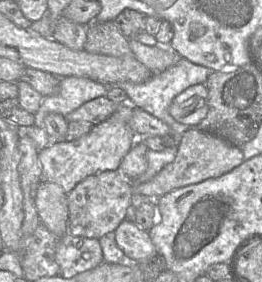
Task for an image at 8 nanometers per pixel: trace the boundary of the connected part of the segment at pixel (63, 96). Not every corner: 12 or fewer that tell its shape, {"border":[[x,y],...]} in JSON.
{"border":[[60,77],[55,95],[44,96],[34,114],[44,128],[48,113],[68,115],[106,96],[106,85],[87,77]]}

